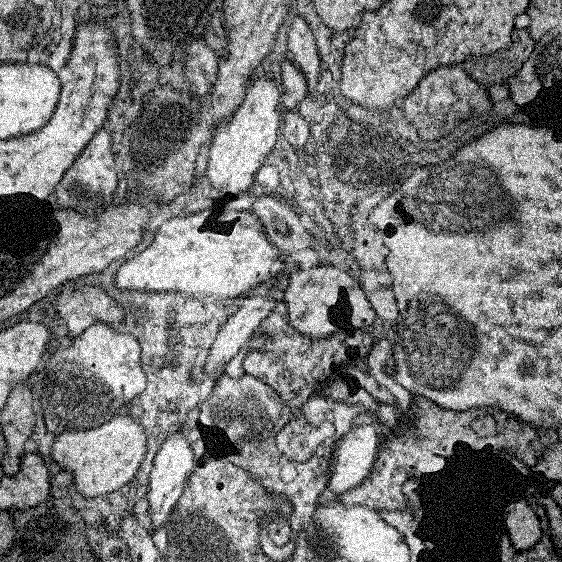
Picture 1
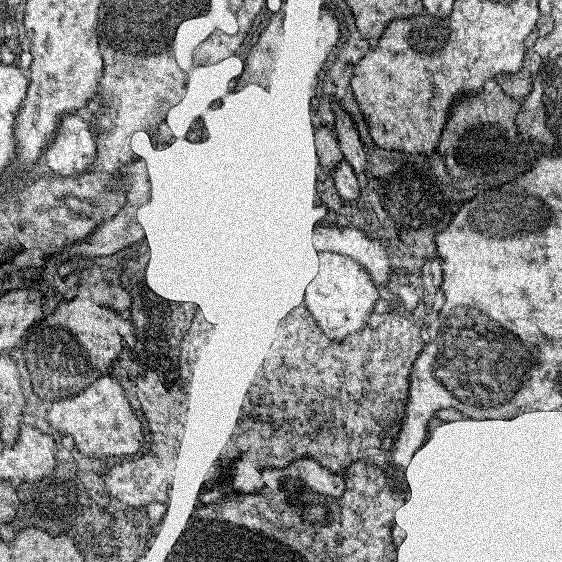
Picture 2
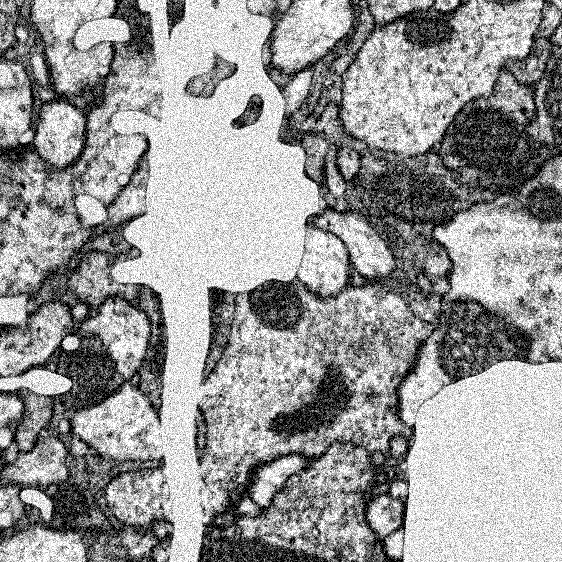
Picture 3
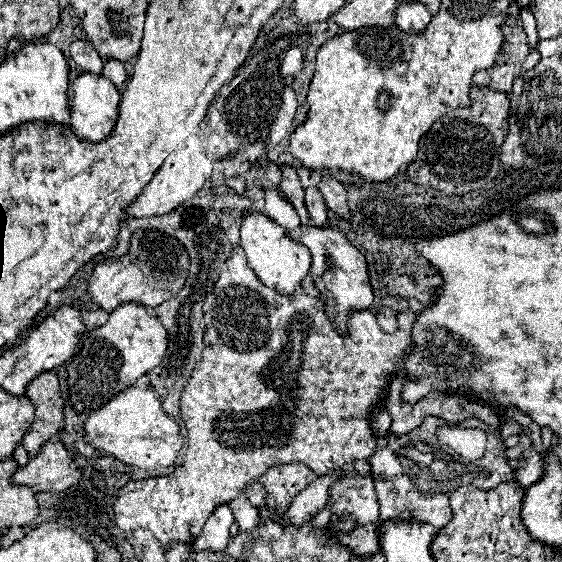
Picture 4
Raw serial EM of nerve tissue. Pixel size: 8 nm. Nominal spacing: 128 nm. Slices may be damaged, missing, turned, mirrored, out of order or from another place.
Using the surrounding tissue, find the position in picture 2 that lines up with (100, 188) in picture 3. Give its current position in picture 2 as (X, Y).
(107, 192)

